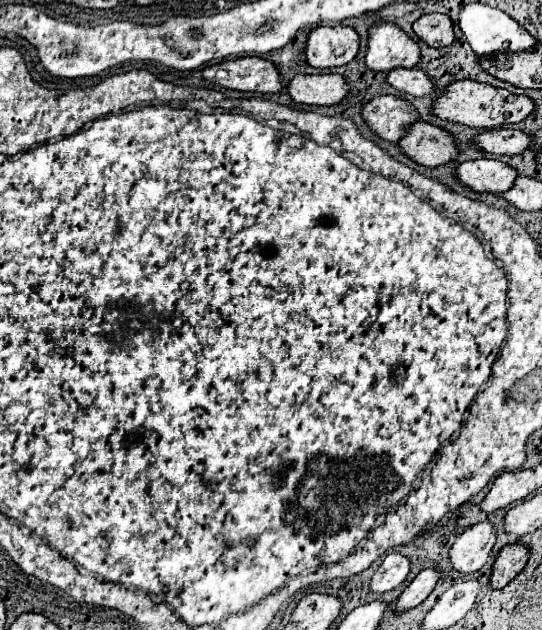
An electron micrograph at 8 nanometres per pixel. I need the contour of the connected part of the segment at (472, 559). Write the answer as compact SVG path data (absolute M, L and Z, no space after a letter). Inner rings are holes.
M490 520L478 522L472 528L464 530L450 548L450 560L454 570L462 574L478 572L486 564L496 544L496 536L498 530Z

